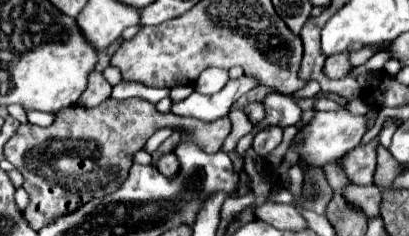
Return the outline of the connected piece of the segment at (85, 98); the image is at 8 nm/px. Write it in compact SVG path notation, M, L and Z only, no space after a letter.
M92 70L88 74L88 86L82 92L78 104L82 104L82 106L98 106L100 102L104 102L106 96L110 96L110 92L112 92L112 86L106 82L106 78L100 72Z

